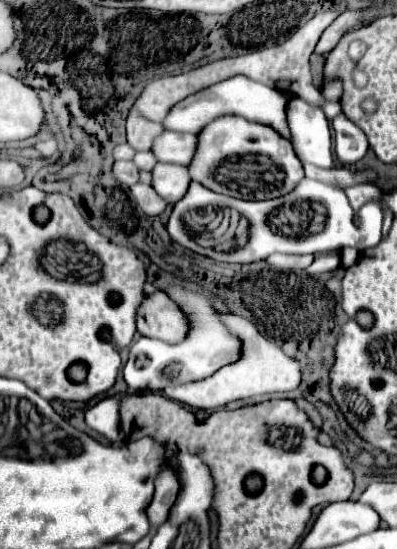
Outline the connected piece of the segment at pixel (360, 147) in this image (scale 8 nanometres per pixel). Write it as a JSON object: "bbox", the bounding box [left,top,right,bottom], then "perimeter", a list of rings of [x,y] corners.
{"bbox":[332,115,368,165],"perimeter":[[[338,115],[332,121],[332,127],[334,127],[334,135],[336,135],[334,151],[336,151],[340,165],[356,163],[360,157],[366,155],[366,151],[368,151],[366,135],[350,119],[346,119],[344,115]]]}

